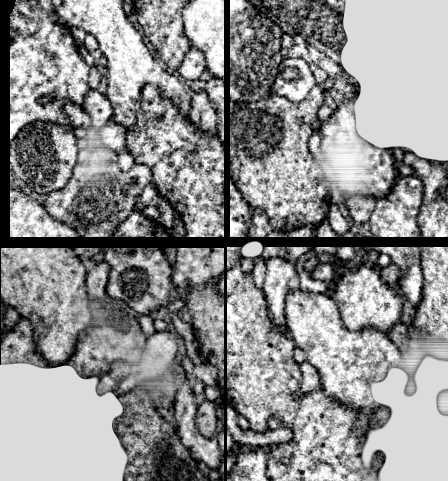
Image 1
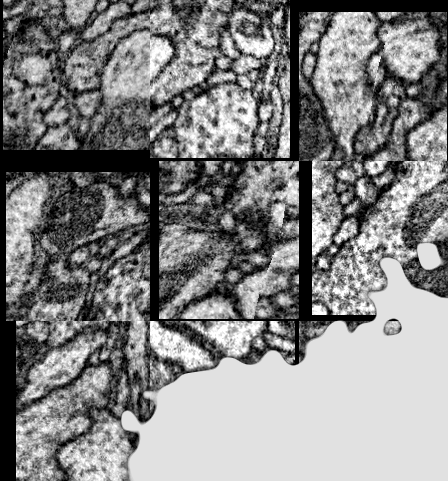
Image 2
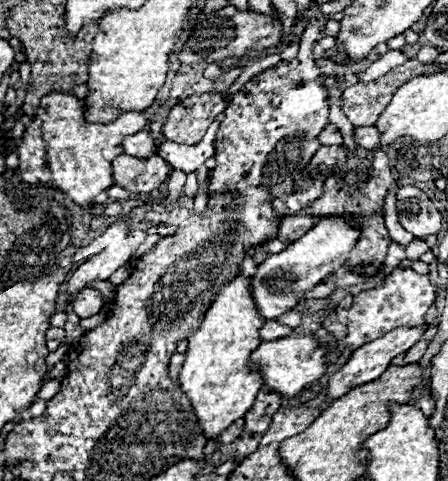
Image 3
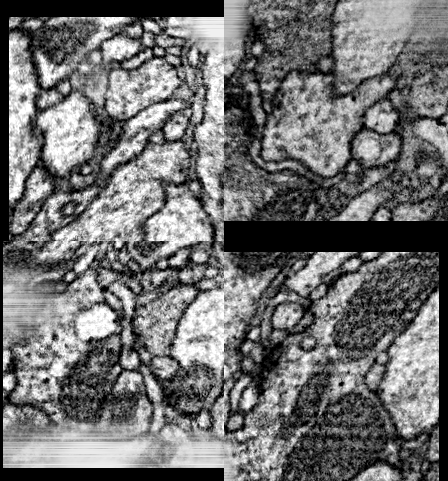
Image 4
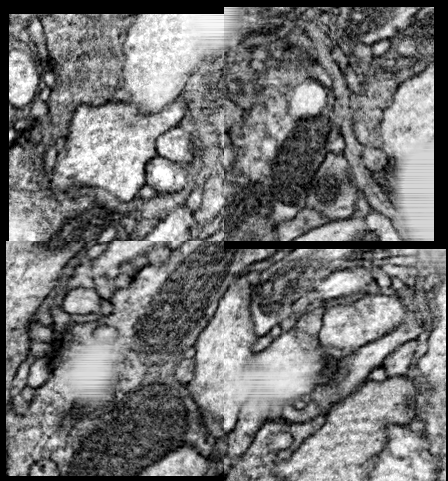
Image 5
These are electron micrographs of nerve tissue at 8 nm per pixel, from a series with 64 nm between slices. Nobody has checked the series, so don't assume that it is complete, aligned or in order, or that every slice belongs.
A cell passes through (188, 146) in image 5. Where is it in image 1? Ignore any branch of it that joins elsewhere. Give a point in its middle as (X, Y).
(96, 282)

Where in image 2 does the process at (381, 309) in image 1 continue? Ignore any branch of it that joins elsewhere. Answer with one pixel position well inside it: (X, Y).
(409, 48)

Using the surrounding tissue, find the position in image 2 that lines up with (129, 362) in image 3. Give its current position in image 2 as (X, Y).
(421, 218)

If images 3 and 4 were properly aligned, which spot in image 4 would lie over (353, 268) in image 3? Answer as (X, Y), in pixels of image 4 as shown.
(111, 44)

